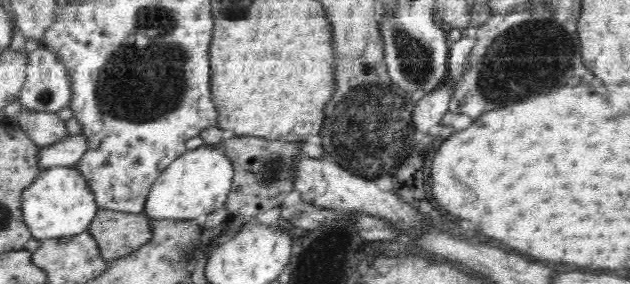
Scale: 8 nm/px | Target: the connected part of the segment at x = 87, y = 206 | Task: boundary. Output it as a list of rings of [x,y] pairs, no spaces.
[[[54,165],[41,170],[22,194],[23,218],[32,232],[32,238],[43,241],[88,230],[99,209],[89,184],[75,165]]]

